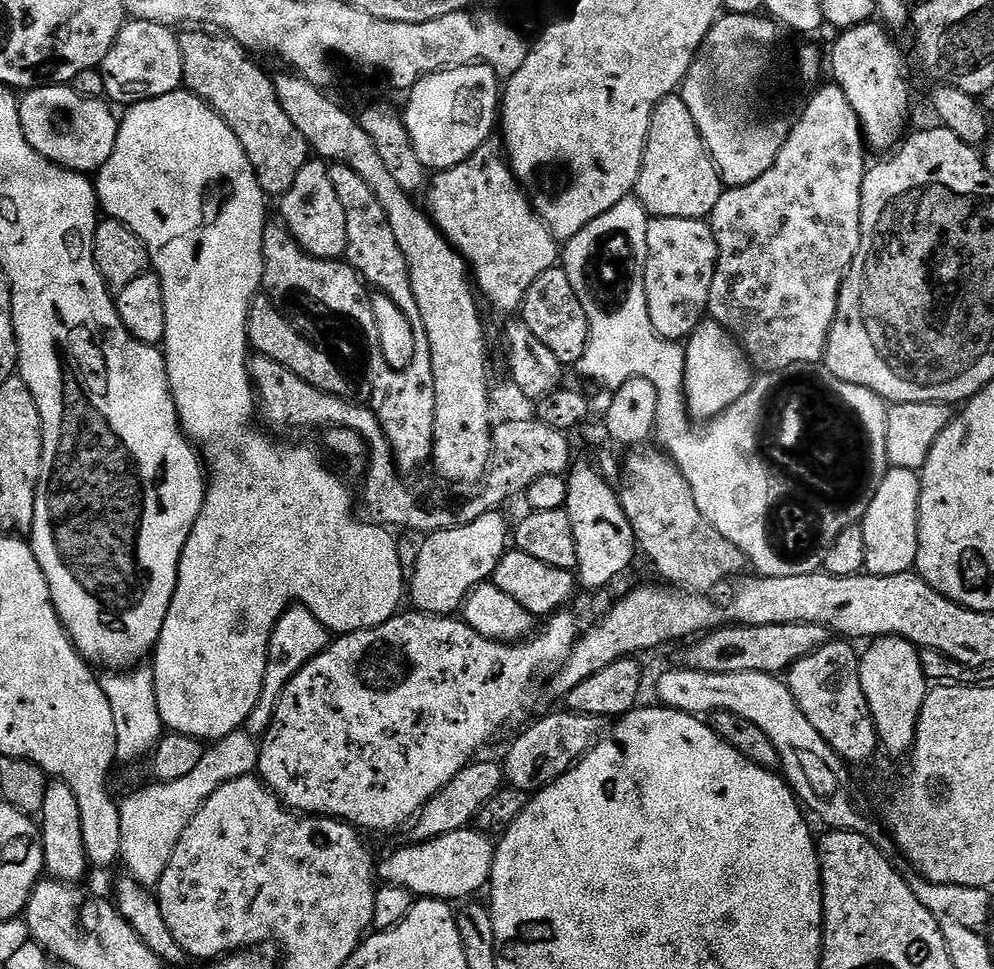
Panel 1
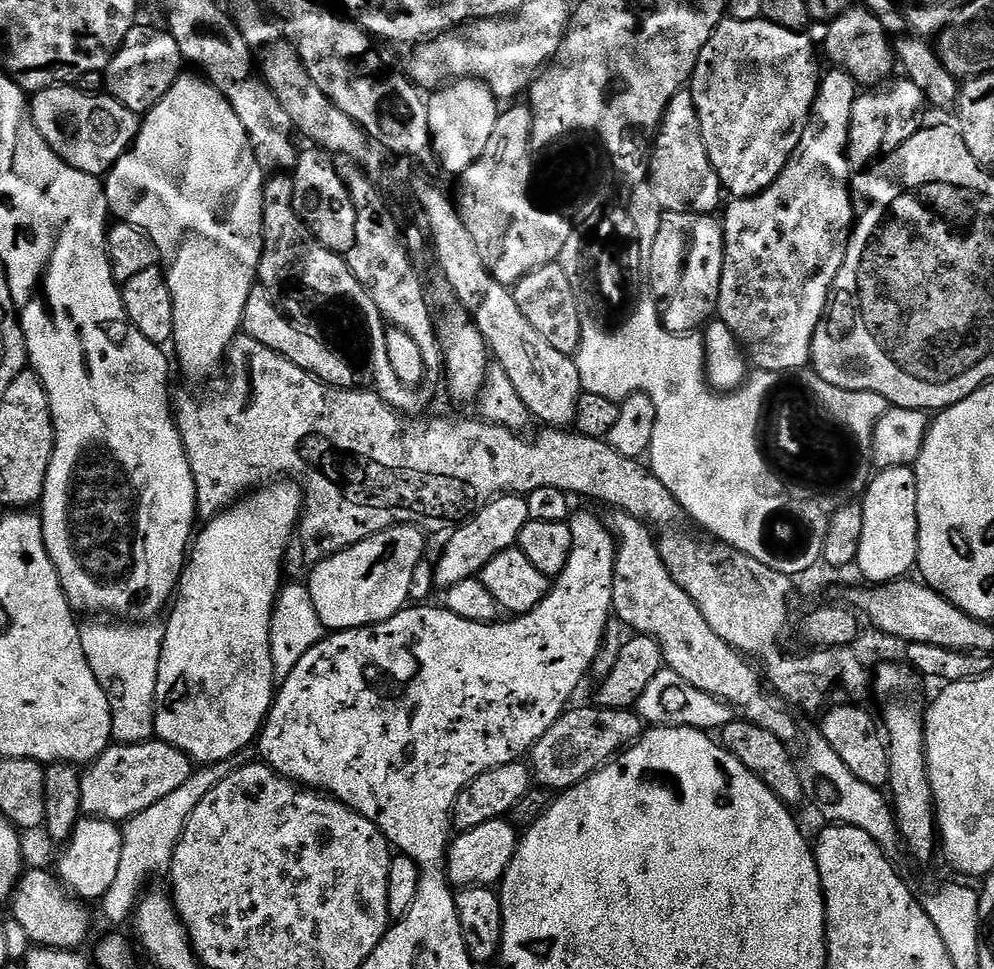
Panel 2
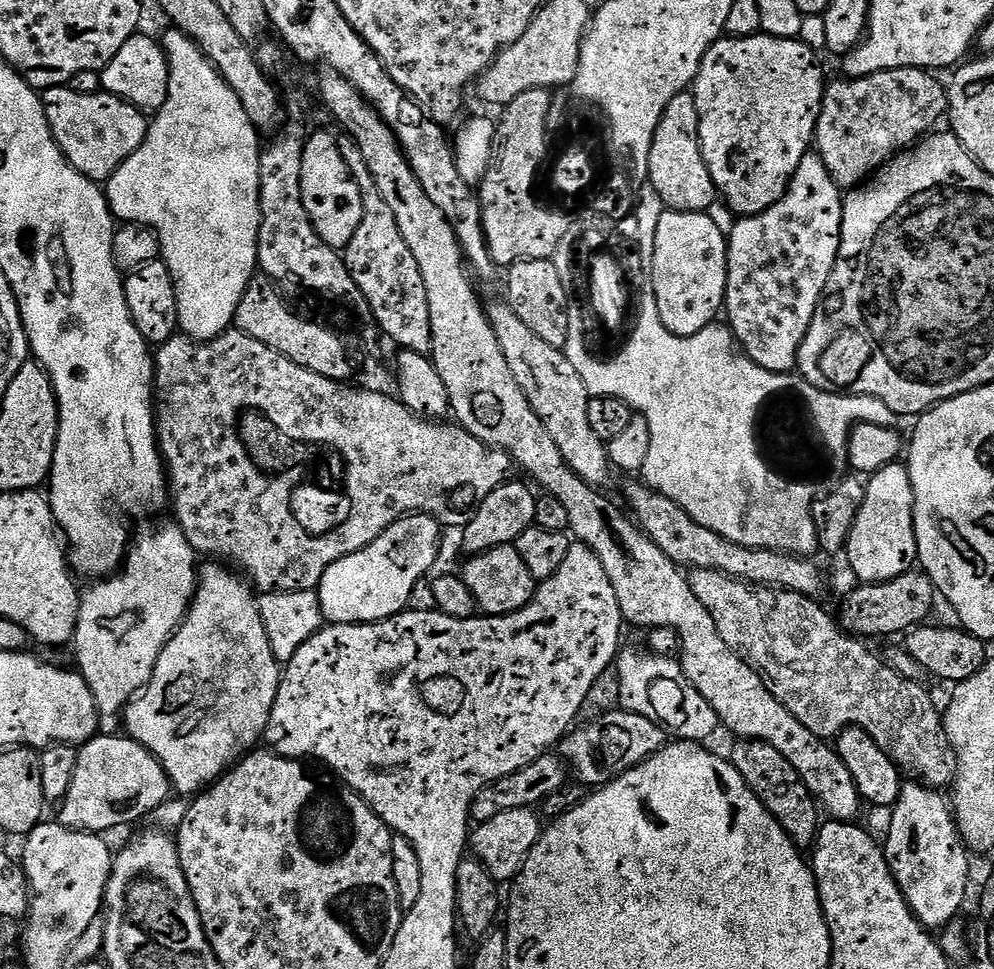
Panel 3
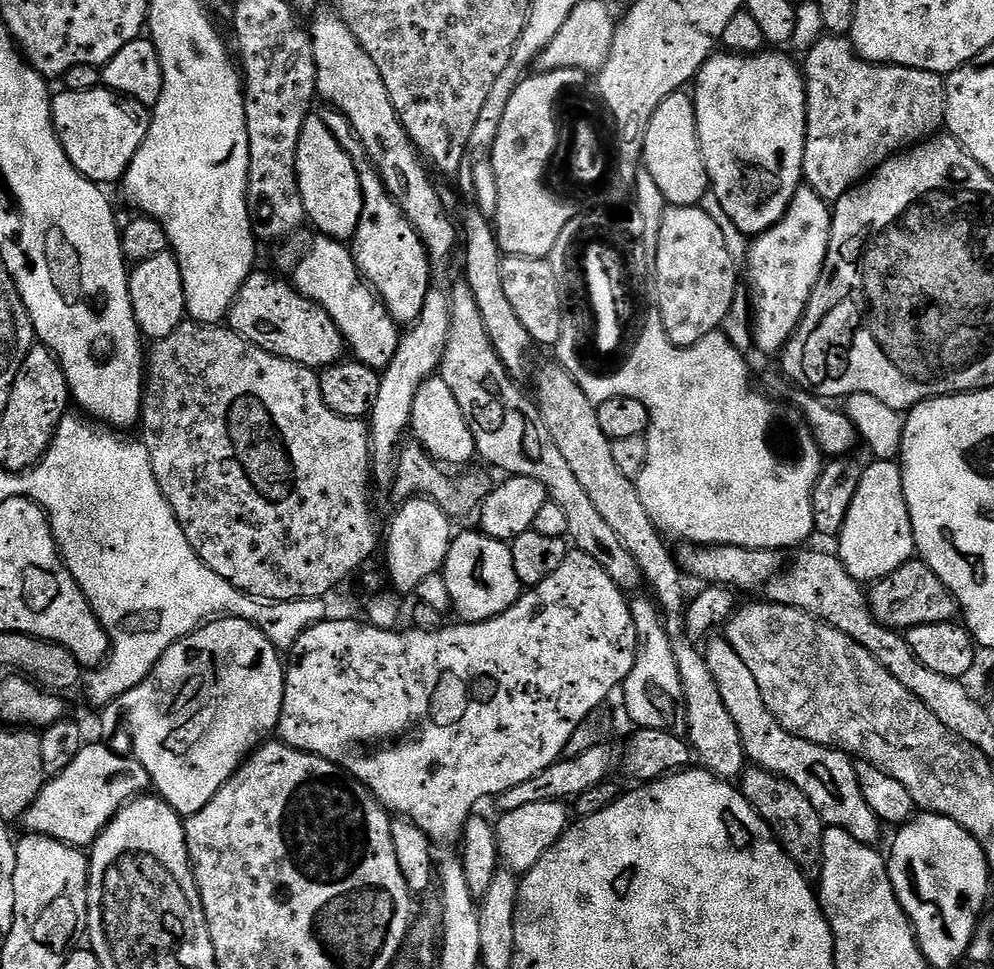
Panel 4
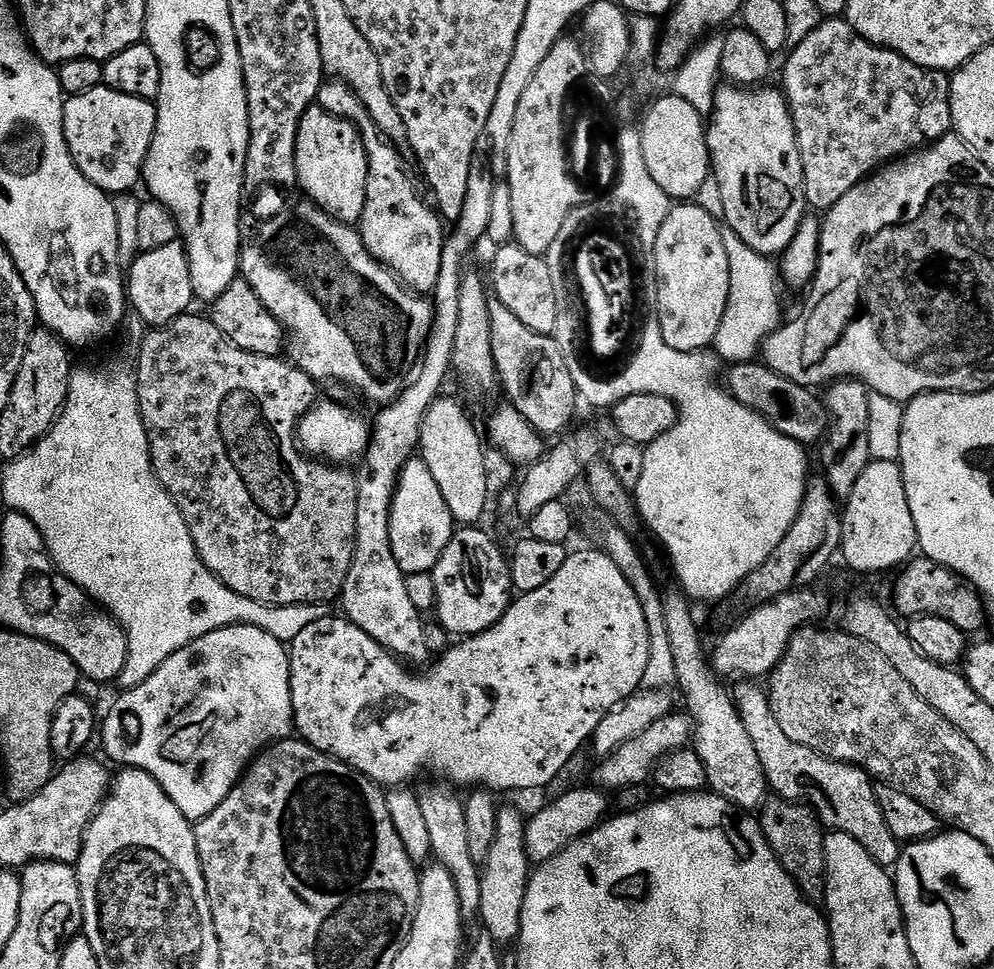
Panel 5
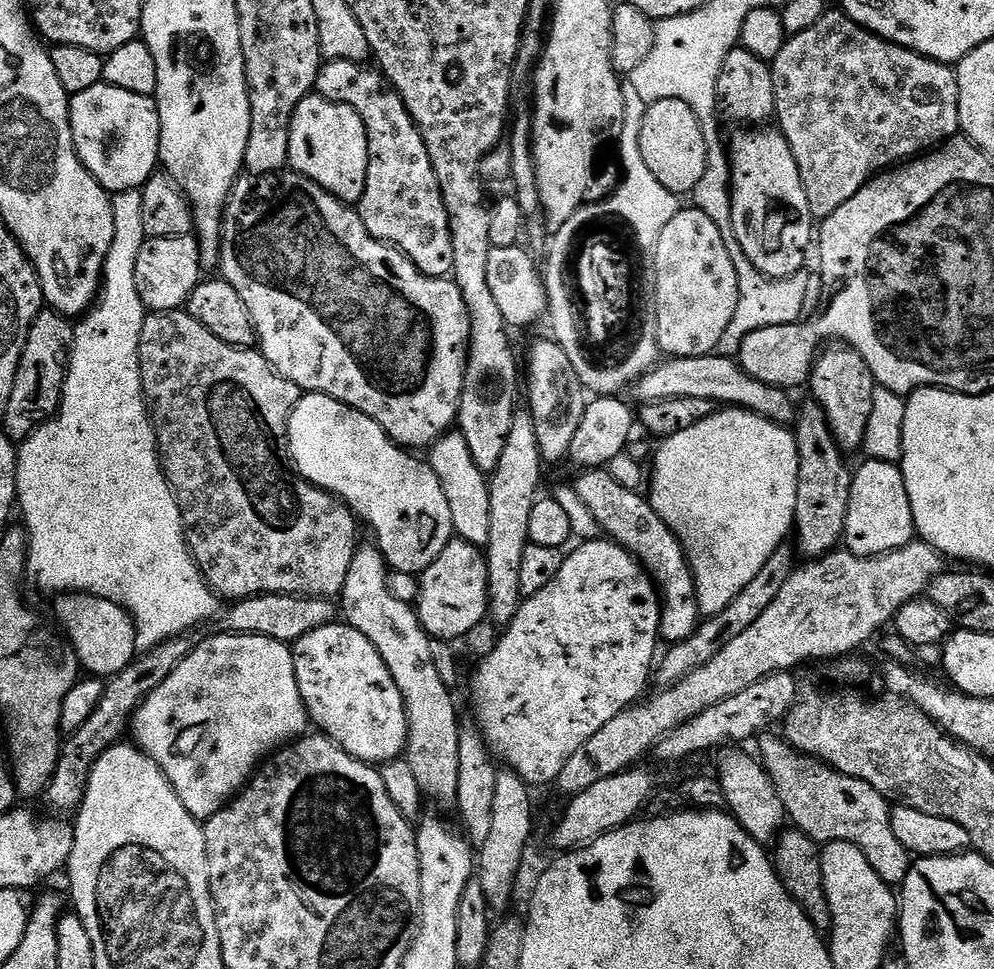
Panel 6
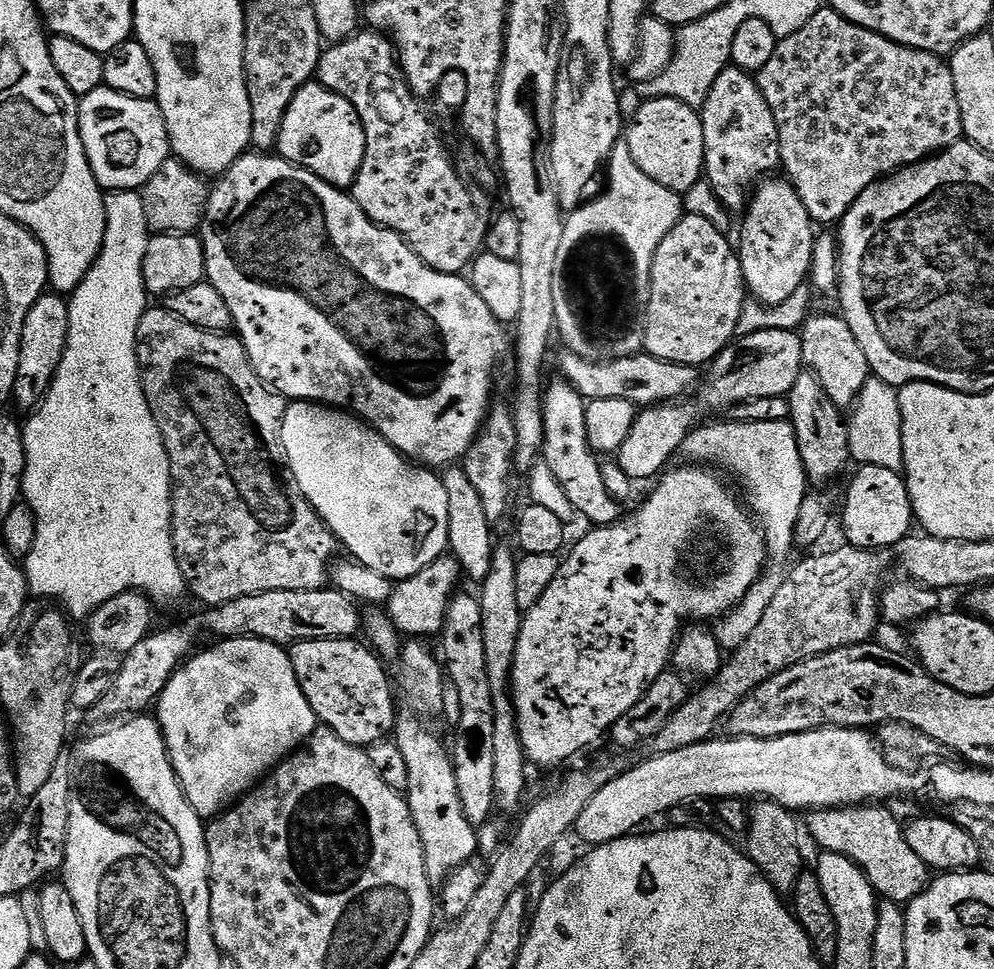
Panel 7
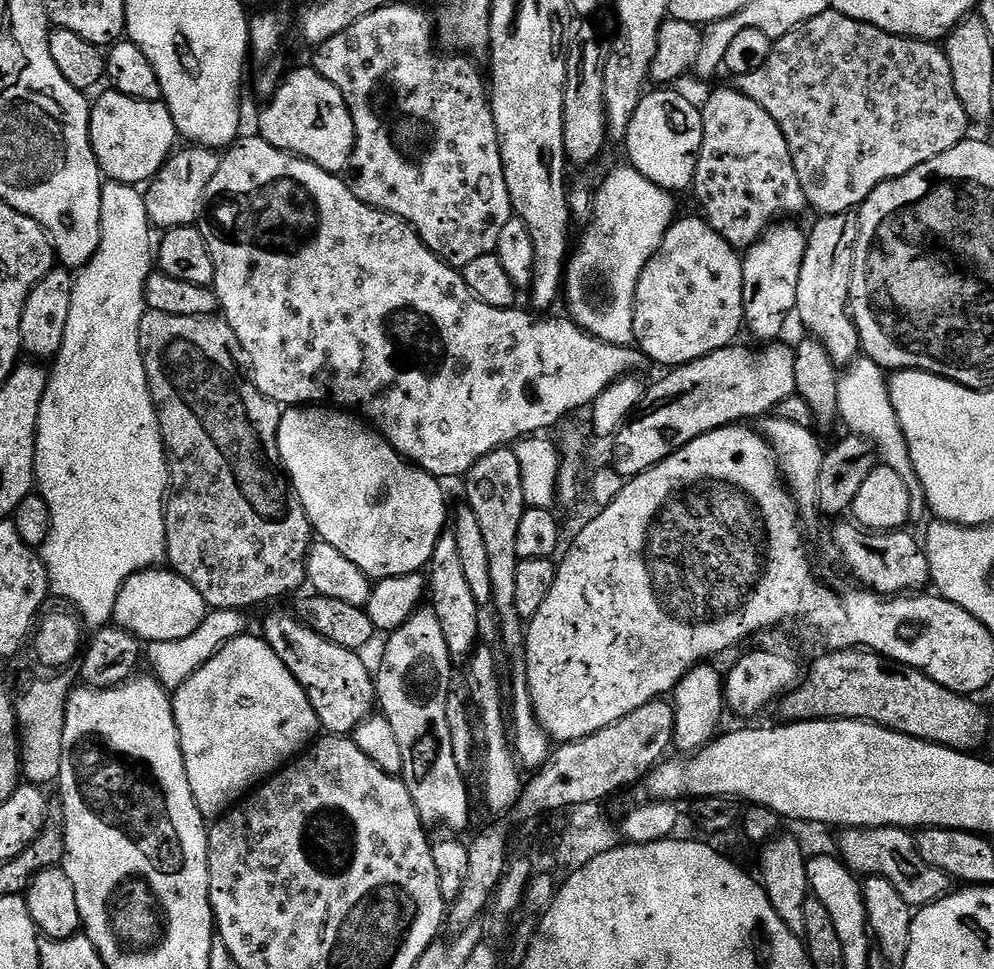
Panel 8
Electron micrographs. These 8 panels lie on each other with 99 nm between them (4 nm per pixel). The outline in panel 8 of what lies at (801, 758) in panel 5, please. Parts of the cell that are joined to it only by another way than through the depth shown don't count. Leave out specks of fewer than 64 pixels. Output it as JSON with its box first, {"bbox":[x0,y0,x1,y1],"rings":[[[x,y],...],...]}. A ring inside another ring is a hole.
{"bbox":[838,828,954,906],"rings":[[[846,828],[838,836],[838,856],[861,877],[881,876],[902,894],[907,904],[923,906],[941,900],[953,891],[954,884],[942,870],[934,870],[918,854],[911,831],[903,828]]]}

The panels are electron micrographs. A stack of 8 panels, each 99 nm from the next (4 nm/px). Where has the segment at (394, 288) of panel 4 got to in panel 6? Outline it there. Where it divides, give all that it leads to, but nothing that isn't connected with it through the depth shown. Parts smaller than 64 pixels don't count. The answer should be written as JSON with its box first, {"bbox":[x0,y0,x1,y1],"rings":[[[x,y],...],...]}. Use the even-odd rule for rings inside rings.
{"bbox":[314,60,454,277],"rings":[[[329,60],[321,63],[314,89],[317,96],[326,98],[330,102],[350,106],[366,126],[368,135],[366,190],[358,205],[362,226],[366,226],[366,230],[375,240],[390,244],[402,254],[406,254],[406,258],[414,262],[414,266],[423,276],[447,277],[454,266],[454,242],[446,214],[446,202],[440,193],[438,174],[434,172],[434,166],[430,162],[426,142],[422,142],[422,134],[418,126],[410,118],[402,98],[394,91],[392,85],[375,67],[372,67],[373,69],[368,67],[345,60]]]}

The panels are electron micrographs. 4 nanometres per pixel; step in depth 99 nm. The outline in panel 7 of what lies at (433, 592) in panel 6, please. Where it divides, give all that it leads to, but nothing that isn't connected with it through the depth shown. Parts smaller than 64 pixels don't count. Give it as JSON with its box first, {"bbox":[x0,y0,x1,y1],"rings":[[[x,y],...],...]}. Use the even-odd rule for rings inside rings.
{"bbox":[386,554,462,638],"rings":[[[445,554],[439,556],[430,566],[418,570],[410,578],[399,581],[393,587],[392,597],[388,599],[386,611],[399,631],[408,638],[435,637],[444,631],[444,615],[448,609],[450,597],[457,591],[456,583],[462,580],[460,563],[455,556]]]}

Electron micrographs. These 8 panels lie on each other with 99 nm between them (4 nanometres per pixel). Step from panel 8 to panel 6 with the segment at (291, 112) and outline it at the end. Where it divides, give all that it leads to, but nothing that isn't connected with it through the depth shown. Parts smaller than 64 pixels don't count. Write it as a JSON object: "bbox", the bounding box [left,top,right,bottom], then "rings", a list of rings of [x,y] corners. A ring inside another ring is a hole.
{"bbox":[288,94,368,206],"rings":[[[315,94],[302,98],[294,110],[294,118],[290,126],[290,154],[288,163],[291,171],[297,176],[310,178],[322,190],[338,198],[349,206],[359,205],[362,194],[366,190],[366,170],[368,169],[368,135],[362,118],[350,106],[330,102]]]}

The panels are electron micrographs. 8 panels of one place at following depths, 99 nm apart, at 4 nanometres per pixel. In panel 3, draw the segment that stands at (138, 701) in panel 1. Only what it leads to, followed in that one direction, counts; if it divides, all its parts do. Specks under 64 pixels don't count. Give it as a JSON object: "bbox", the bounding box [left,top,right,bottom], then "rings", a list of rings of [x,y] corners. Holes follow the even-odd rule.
{"bbox":[76,522,198,736],"rings":[[[168,522],[153,532],[144,532],[131,541],[126,552],[122,570],[107,577],[97,579],[88,589],[80,592],[80,609],[76,619],[76,664],[81,676],[89,684],[99,716],[99,731],[106,736],[117,735],[122,728],[121,716],[130,701],[144,691],[149,678],[154,674],[154,666],[168,645],[170,637],[180,627],[198,583],[198,553],[177,528]]]}

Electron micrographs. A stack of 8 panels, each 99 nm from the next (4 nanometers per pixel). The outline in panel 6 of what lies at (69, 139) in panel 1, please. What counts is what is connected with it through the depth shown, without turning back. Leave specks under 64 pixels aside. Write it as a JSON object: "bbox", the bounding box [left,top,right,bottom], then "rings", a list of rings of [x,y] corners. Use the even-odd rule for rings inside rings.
{"bbox":[68,82,160,194],"rings":[[[101,82],[98,86],[90,86],[90,90],[82,90],[82,94],[71,97],[68,102],[68,113],[70,114],[70,130],[74,134],[74,146],[78,158],[84,163],[90,175],[104,187],[105,192],[115,194],[143,189],[145,182],[154,175],[160,164],[160,115],[156,109],[155,99],[142,94],[130,94],[130,90],[118,90],[114,86]]]}

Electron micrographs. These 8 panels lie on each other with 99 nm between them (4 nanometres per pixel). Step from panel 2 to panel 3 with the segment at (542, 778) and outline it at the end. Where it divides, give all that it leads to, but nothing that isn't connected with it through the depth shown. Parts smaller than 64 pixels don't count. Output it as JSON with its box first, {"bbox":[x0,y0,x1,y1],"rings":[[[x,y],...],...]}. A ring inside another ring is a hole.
{"bbox":[558,710,666,790],"rings":[[[627,710],[604,712],[589,724],[573,727],[558,745],[558,755],[564,761],[569,773],[579,783],[595,790],[602,784],[609,784],[626,770],[646,762],[666,743],[666,733],[659,724],[642,718],[642,714]]]}

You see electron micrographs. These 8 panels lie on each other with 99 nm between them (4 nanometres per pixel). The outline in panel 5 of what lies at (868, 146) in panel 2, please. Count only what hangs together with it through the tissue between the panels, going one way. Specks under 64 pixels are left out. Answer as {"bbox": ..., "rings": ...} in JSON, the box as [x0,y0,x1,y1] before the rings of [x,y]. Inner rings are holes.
{"bbox":[782,18,953,210],"rings":[[[824,18],[819,22],[821,24],[796,49],[793,47],[787,53],[787,56],[789,56],[788,61],[784,64],[782,91],[784,97],[788,99],[788,108],[792,112],[794,130],[798,138],[798,150],[802,158],[802,174],[804,175],[804,199],[807,207],[809,209],[821,208],[821,210],[827,210],[834,207],[838,198],[842,198],[842,194],[846,194],[851,188],[867,180],[881,166],[893,163],[899,160],[901,156],[906,156],[909,152],[930,145],[935,140],[941,140],[943,136],[947,136],[953,131],[953,127],[952,115],[950,114],[950,80],[945,73],[925,71],[914,62],[902,58],[902,54],[891,52],[888,48],[879,48],[877,44],[871,44],[869,40],[858,34],[858,30],[854,30],[854,26],[848,23],[847,19]]]}

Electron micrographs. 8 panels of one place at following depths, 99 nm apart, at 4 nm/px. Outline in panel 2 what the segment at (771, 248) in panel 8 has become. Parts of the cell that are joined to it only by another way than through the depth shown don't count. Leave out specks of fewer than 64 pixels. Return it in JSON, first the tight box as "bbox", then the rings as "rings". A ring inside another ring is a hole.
{"bbox":[690,18,822,197],"rings":[[[725,18],[721,20],[719,26],[714,30],[714,34],[710,34],[710,42],[706,42],[706,46],[702,46],[702,50],[698,54],[698,62],[696,63],[695,70],[692,72],[692,79],[690,81],[690,91],[694,98],[694,106],[698,110],[698,118],[702,126],[702,138],[708,151],[708,157],[718,174],[721,189],[727,195],[729,192],[729,197],[756,196],[762,190],[766,190],[775,182],[778,174],[782,174],[786,162],[792,157],[794,150],[802,142],[802,134],[808,125],[808,119],[812,113],[812,107],[816,101],[816,95],[820,89],[820,81],[822,79],[821,57],[818,55],[817,45],[815,48],[812,45],[811,38],[804,35],[808,34],[795,28],[783,28],[763,18],[751,20],[750,22]]]}

